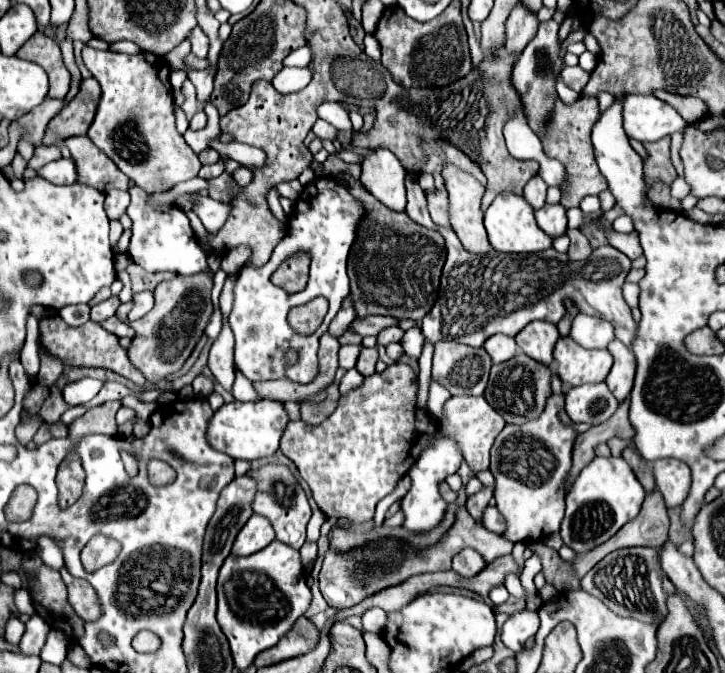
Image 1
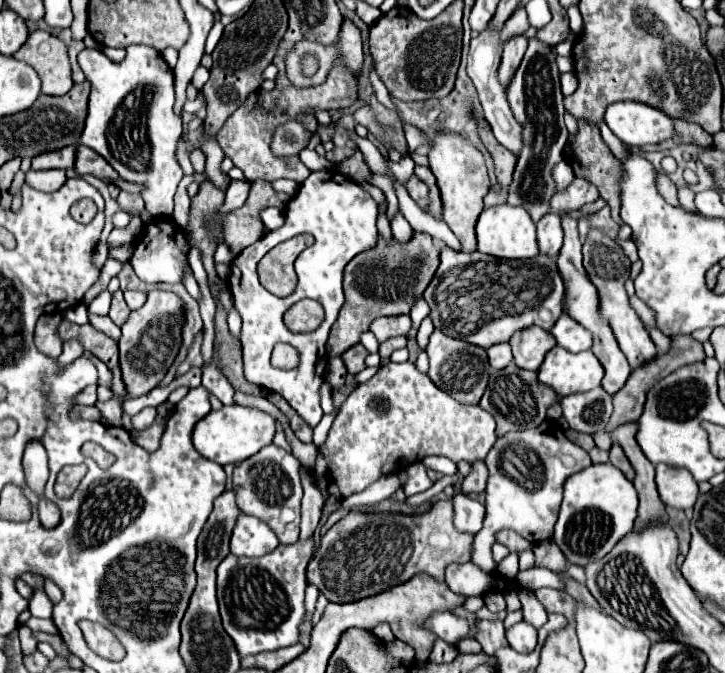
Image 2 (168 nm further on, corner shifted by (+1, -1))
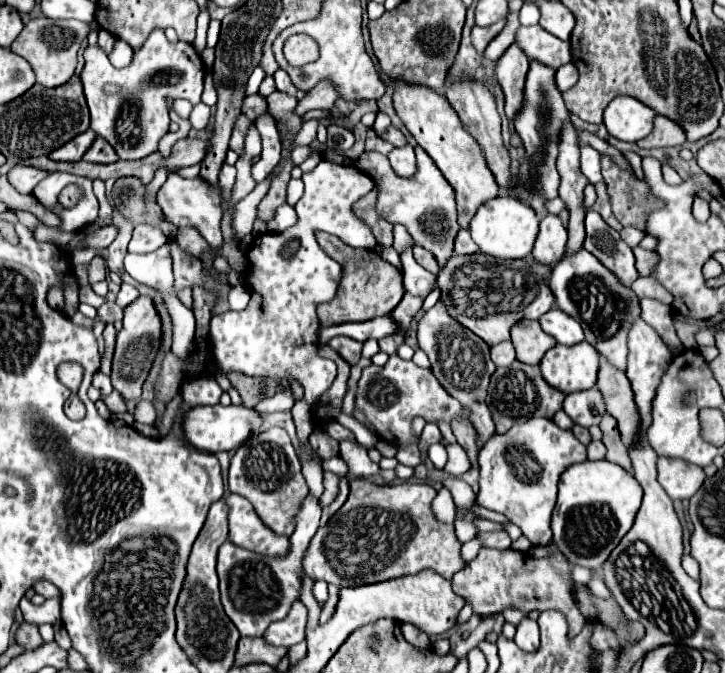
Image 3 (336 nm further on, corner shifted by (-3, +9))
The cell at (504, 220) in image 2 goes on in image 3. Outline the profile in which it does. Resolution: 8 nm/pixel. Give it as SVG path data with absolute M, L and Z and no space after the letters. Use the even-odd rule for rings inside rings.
M496 196L478 208L474 220L470 222L470 234L472 240L478 244L480 252L490 254L494 258L514 260L514 258L524 258L532 252L538 234L538 224L540 218L528 204L516 200L514 196Z

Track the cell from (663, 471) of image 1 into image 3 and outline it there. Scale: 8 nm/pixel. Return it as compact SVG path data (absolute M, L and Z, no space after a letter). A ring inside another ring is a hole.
M666 456L658 458L658 482L670 494L672 500L692 498L698 492L698 488L702 486L704 478L706 476L702 468L690 462L666 458Z

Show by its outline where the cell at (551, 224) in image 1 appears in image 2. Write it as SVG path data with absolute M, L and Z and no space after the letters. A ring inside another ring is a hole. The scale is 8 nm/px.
M546 214L538 224L538 250L550 258L556 258L562 248L562 226L558 214Z

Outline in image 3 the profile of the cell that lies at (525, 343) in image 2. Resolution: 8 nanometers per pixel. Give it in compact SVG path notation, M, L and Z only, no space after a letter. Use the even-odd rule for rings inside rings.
M522 320L512 328L512 344L516 348L516 358L526 364L540 364L542 356L556 344L550 334L546 334L538 320Z

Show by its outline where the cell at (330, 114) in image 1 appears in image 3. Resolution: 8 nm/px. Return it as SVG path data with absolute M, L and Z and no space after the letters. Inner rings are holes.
M460 230L454 242L454 253L458 255L468 255L479 252L478 246L472 240L468 230Z

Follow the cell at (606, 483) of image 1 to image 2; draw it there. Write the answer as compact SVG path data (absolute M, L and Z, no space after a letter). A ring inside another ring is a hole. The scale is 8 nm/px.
M592 464L566 480L564 500L552 540L570 564L586 566L604 558L634 528L636 516L638 494L632 482L612 464Z

